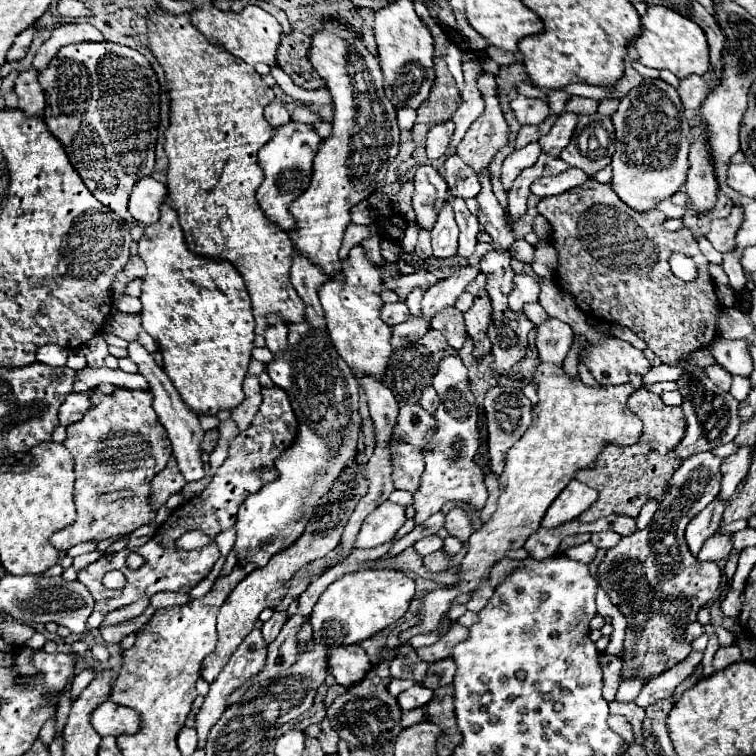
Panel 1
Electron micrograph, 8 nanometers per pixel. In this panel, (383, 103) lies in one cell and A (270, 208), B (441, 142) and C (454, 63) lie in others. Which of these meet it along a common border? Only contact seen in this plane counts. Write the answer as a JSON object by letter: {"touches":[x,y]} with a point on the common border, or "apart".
{"A":{"touches":[305,189]},"B":"apart","C":"apart"}

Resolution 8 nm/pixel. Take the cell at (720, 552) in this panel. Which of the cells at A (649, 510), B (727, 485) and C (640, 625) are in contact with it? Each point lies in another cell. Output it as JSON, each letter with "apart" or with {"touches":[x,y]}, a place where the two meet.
{"A":"apart","B":"apart","C":{"touches":[703,561]}}

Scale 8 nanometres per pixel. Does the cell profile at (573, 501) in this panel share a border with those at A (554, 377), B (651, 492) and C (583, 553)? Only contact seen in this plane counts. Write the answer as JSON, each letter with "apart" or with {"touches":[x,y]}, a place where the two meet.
{"A":{"touches":[554,500]},"B":{"touches":[592,488]},"C":"apart"}

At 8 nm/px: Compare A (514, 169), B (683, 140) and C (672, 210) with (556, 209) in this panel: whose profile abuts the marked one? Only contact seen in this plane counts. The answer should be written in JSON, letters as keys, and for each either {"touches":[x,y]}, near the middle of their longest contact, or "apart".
{"A":"apart","B":{"touches":[625,202]},"C":{"touches":[662,212]}}

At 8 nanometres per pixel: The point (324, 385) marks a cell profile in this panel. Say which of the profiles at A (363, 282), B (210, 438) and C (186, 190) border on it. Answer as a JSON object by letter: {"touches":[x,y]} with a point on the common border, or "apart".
{"A":{"touches":[339,354]},"B":"apart","C":{"touches":[297,322]}}

